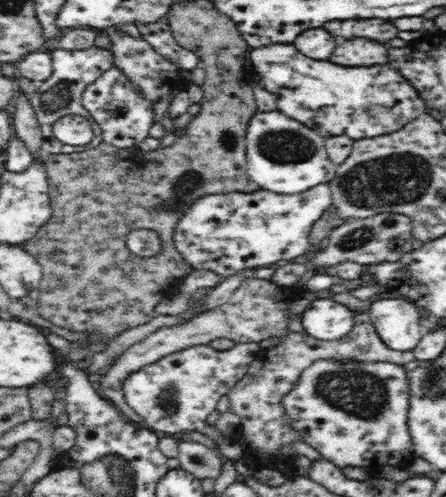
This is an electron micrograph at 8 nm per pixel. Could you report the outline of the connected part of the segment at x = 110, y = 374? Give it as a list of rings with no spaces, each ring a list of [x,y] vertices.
[[[246,276],[224,304],[201,312],[185,323],[159,328],[144,340],[129,346],[112,365],[102,372],[101,376],[95,379],[97,390],[100,391],[102,398],[112,400],[120,412],[133,424],[144,425],[143,418],[140,418],[140,415],[130,408],[129,404],[126,404],[122,390],[126,378],[156,362],[159,358],[164,358],[166,355],[184,350],[184,348],[190,348],[190,346],[209,344],[216,338],[229,338],[236,343],[246,344],[246,342],[259,343],[268,338],[286,336],[289,332],[288,321],[290,319],[286,316],[286,310],[292,299],[288,298],[288,294],[284,294],[285,288],[275,285],[270,279]]]

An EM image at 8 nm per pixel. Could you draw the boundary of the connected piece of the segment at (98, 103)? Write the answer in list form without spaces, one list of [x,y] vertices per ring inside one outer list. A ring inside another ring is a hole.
[[[115,66],[107,70],[89,84],[82,94],[82,107],[90,112],[94,122],[102,129],[102,143],[116,148],[137,148],[138,144],[149,137],[149,130],[154,122],[152,101],[144,99],[139,88]]]

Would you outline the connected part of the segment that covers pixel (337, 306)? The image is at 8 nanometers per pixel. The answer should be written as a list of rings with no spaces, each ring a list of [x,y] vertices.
[[[317,298],[302,312],[301,322],[308,335],[330,343],[352,332],[354,312],[332,298]]]

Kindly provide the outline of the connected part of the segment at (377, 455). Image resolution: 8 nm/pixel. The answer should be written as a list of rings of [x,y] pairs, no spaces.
[[[318,360],[301,373],[298,383],[282,398],[282,419],[337,467],[406,469],[415,458],[408,429],[408,392],[406,372],[393,362]]]

